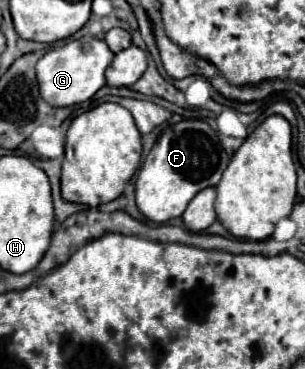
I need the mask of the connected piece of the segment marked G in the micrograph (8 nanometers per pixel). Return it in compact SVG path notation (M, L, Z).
M82 37L80 41L68 41L62 47L48 51L36 65L36 77L40 95L54 107L68 107L90 99L100 87L106 85L104 71L112 63L114 53L108 45L96 37Z

